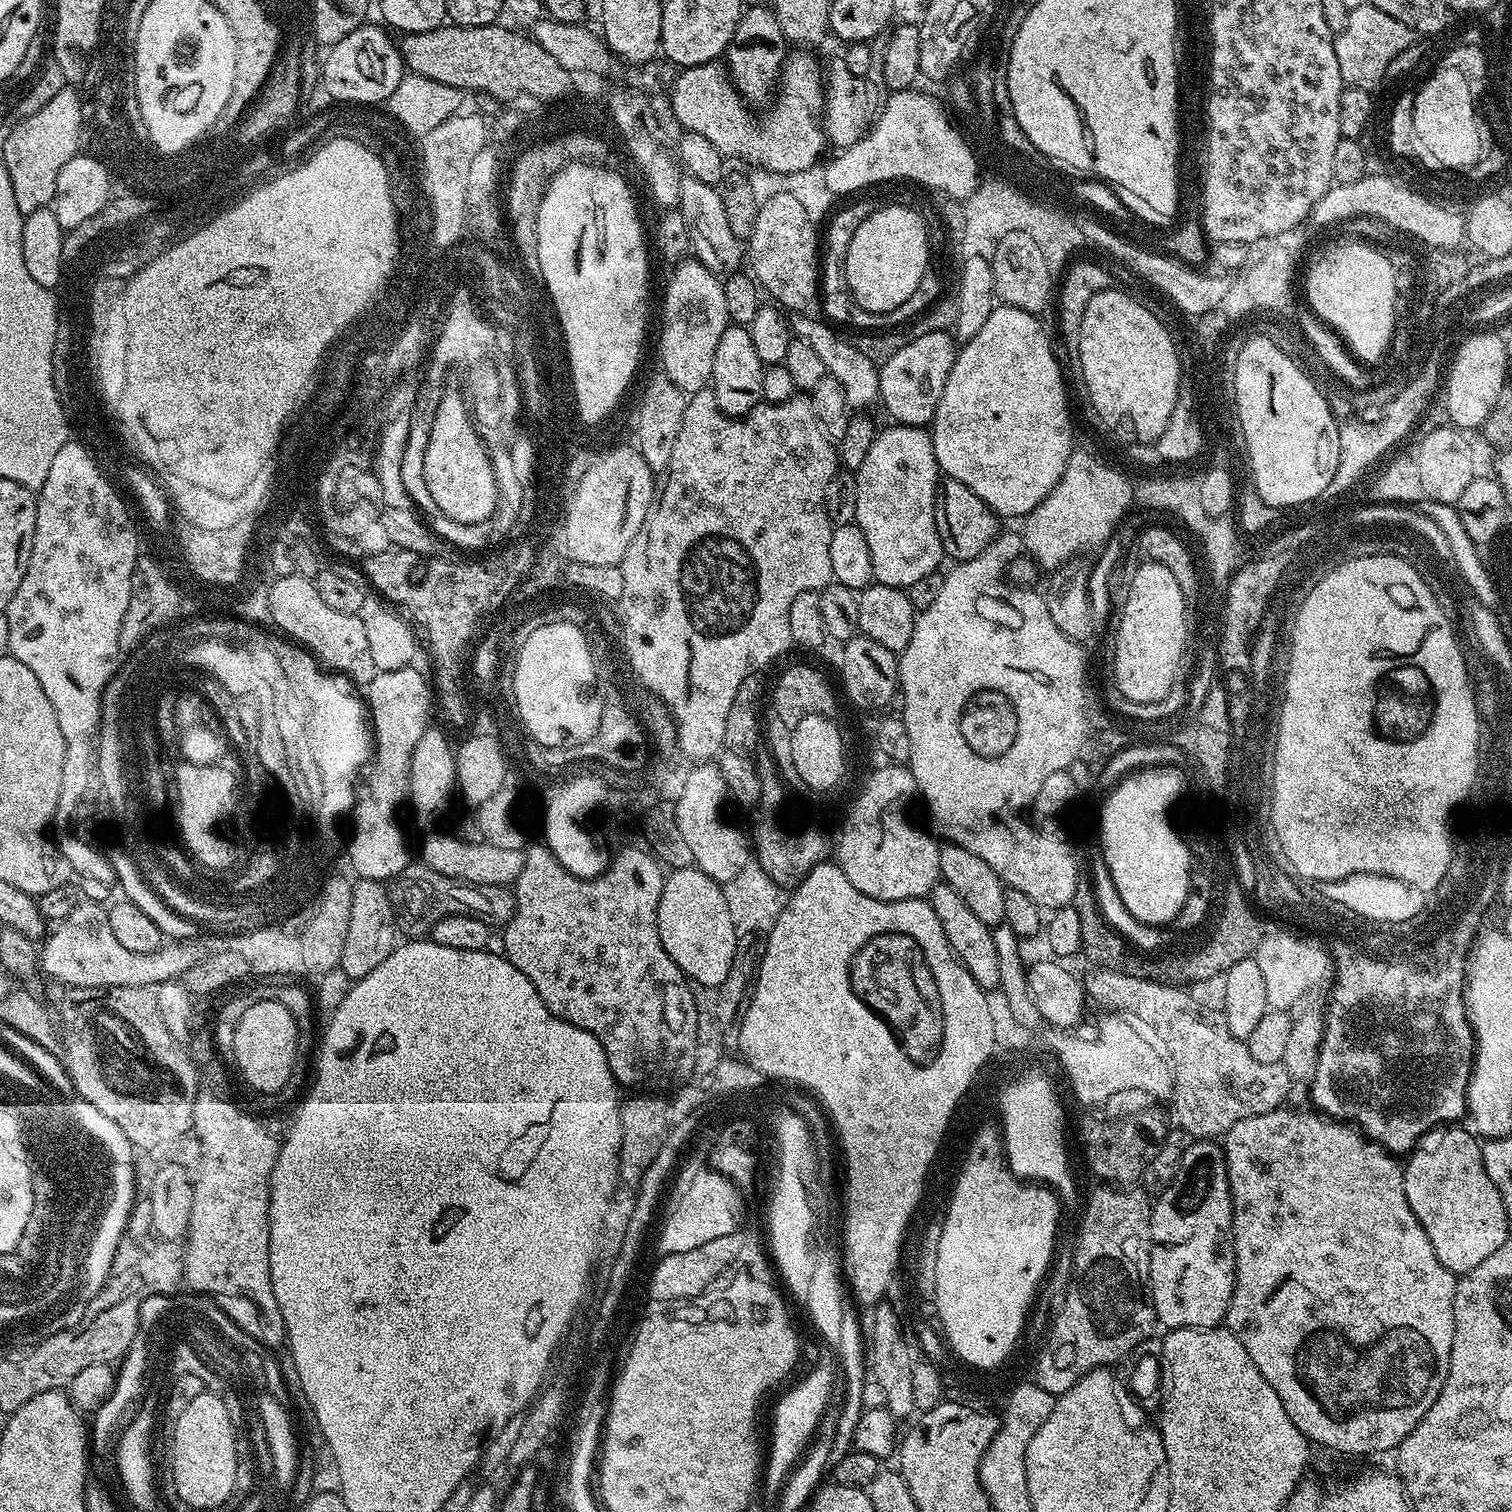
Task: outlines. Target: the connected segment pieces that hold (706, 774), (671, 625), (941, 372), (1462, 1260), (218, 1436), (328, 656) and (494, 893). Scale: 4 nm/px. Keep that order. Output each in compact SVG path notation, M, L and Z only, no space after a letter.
M714 762L712 767L692 773L677 814L678 830L682 830L682 838L686 838L690 846L693 865L717 882L732 880L750 861L750 844L745 833L743 836L740 832L731 832L720 821L720 811L724 808L724 800L728 799L728 787L720 773L720 765Z
M711 390L691 393L687 397L684 405L684 413L682 414L682 430L678 430L678 442L674 442L674 450L670 454L670 462L668 467L662 473L664 485L659 485L658 495L655 497L654 503L649 508L646 518L642 522L642 526L638 530L638 534L634 534L634 542L630 542L630 546L626 550L624 559L620 561L620 569L622 570L622 598L618 601L620 608L620 628L628 634L638 634L635 642L630 640L623 643L628 655L628 667L632 672L636 671L636 676L657 696L658 699L664 700L664 704L669 708L667 710L670 716L677 720L678 724L678 742L685 756L690 759L698 759L711 761L713 758L719 757L722 749L725 747L724 739L726 738L726 718L730 714L730 706L734 706L734 694L738 690L738 686L742 686L742 682L748 676L754 676L763 673L763 668L767 666L771 660L776 660L783 654L787 648L793 647L790 638L790 605L794 603L794 598L798 598L798 594L803 592L815 592L823 590L827 584L833 583L832 571L830 570L830 534L834 527L832 519L828 516L828 506L824 499L828 493L828 488L832 484L832 480L836 477L838 471L838 448L834 441L824 432L823 426L818 422L818 418L814 414L814 406L812 405L811 395L797 394L789 398L786 402L778 402L777 404L759 403L756 407L751 408L747 414L742 417L727 416L721 412L716 396Z
M931 332L922 334L922 338L914 338L914 342L902 346L894 358L879 365L879 403L884 404L895 423L909 424L915 428L931 425L957 351L957 341L948 332Z
M1460 1126L1428 1132L1407 1157L1408 1164L1403 1165L1404 1189L1410 1210L1414 1210L1418 1222L1426 1230L1430 1246L1434 1246L1434 1254L1438 1254L1438 1262L1457 1274L1474 1270L1478 1262L1490 1258L1490 1254L1494 1254L1494 1250L1498 1250L1498 1246L1502 1246L1510 1235L1510 1214L1505 1210L1494 1182L1490 1182L1490 1174L1486 1174L1480 1153L1481 1141L1471 1131L1468 1132L1463 1132Z
M212 1390L197 1391L193 1401L178 1415L172 1438L174 1485L182 1502L201 1506L204 1502L224 1500L226 1486L232 1484L237 1454L234 1426L222 1398Z
M307 575L285 576L285 582L277 585L273 594L282 594L282 602L269 602L269 617L285 632L280 631L285 637L311 652L323 667L347 676L357 686L366 686L375 678L374 657L370 655L366 626L360 616L338 614L338 610L326 606Z
M423 862L408 863L392 877L387 890L399 931L409 932L412 938L423 937L443 916L453 914L477 916L489 926L503 926L510 922L516 909L516 898L511 887L461 884L459 880L446 878L446 874L430 870Z

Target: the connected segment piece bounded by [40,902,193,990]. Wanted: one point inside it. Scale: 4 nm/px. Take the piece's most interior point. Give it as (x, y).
(83, 951)

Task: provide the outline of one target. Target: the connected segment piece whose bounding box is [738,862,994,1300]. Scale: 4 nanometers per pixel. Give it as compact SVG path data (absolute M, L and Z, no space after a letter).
M825 862L825 863L823 863L823 864L819 864L819 865L818 865L818 866L814 866L814 870L810 870L810 874L806 874L806 878L805 878L805 879L804 879L804 880L803 880L803 881L802 881L802 883L801 883L801 884L798 884L798 885L796 885L796 887L795 887L795 888L793 888L793 889L791 889L791 892L790 892L790 895L789 895L789 897L788 897L788 904L787 904L787 905L786 905L786 906L785 906L785 909L784 909L784 910L782 910L782 912L781 912L781 916L780 916L780 917L778 917L778 918L777 918L777 920L776 920L776 921L775 921L775 922L774 922L774 926L773 926L773 927L772 927L772 929L771 929L771 930L770 930L770 931L769 931L769 932L768 932L768 933L767 933L767 936L766 936L766 939L768 939L768 945L766 945L766 946L765 946L765 945L763 945L763 948L762 948L762 955L761 955L761 958L760 958L760 963L759 963L759 965L758 965L758 975L757 975L757 977L756 977L756 979L755 979L755 981L754 981L754 991L753 991L753 992L752 992L752 993L751 993L751 996L750 996L750 999L749 999L749 1000L748 1000L748 1001L747 1001L747 1004L746 1004L746 1007L745 1007L745 1008L744 1008L744 1009L743 1009L743 1012L742 1012L742 1019L741 1019L741 1020L740 1020L740 1021L739 1021L739 1024L738 1024L738 1030L739 1030L739 1032L740 1032L740 1033L742 1033L742 1035L743 1035L743 1041L742 1041L742 1047L743 1047L743 1050L744 1050L744 1053L745 1053L745 1054L747 1054L747 1056L748 1056L748 1057L750 1057L750 1060L749 1060L749 1065L751 1065L751 1066L752 1066L752 1067L753 1067L753 1068L754 1068L754 1070L758 1070L758 1071L760 1071L760 1070L761 1070L761 1069L764 1069L764 1071L765 1071L765 1073L769 1073L769 1074L775 1074L775 1075L776 1075L776 1076L793 1076L793 1077L796 1077L796 1079L798 1079L798 1080L802 1080L802 1081L804 1081L804 1083L806 1083L806 1084L810 1084L810 1085L812 1085L812 1086L813 1086L813 1087L814 1087L814 1088L816 1088L816 1089L817 1089L817 1090L818 1090L818 1098L819 1098L819 1099L820 1099L820 1103L821 1103L821 1105L822 1105L822 1108L823 1108L823 1111L824 1111L824 1112L825 1112L825 1113L827 1113L827 1115L828 1115L828 1116L829 1116L829 1117L830 1117L830 1120L831 1120L831 1123L832 1123L832 1124L833 1124L833 1125L834 1125L834 1128L835 1128L835 1124L834 1124L834 1123L836 1123L836 1128L837 1128L837 1130L838 1130L838 1131L840 1131L840 1144L841 1144L841 1146L842 1146L842 1147L844 1147L844 1156L845 1156L845 1158L846 1158L846 1159L848 1159L848 1217L846 1217L846 1218L845 1218L845 1220L844 1220L844 1250L843 1250L843 1248L842 1248L842 1268L843 1268L843 1271L844 1271L844 1272L845 1272L845 1273L846 1273L846 1280L847 1280L847 1283L848 1283L848 1280L849 1280L849 1282L850 1282L850 1283L852 1283L852 1287L851 1287L851 1288L850 1288L850 1292L851 1292L851 1295L852 1295L852 1296L854 1296L854 1295L856 1295L856 1294L858 1294L858 1295L860 1295L860 1299L862 1299L862 1300L874 1300L874 1299L875 1299L875 1298L876 1298L876 1296L879 1296L879 1295L883 1295L883 1294L884 1294L884 1292L885 1292L885 1290L886 1290L886 1286L887 1286L887 1284L888 1284L888 1272L890 1272L890 1271L891 1271L891 1270L892 1270L892 1265L893 1265L893 1261L894 1261L894 1260L896 1260L896 1252L897 1252L897 1240L900 1240L900 1231L901 1231L901 1228L902 1228L902 1227L904 1227L904 1222L905 1222L905 1217L906 1217L906 1216L908 1216L908 1211L909 1211L909 1209L912 1209L912 1206L913 1206L913 1201L916 1201L916 1199L917 1199L917 1193L918 1193L918 1192L920 1192L920 1184L921 1184L921 1177L922 1177L922 1176L924 1176L924 1170L925 1170L925 1165L928 1165L928 1161L930 1161L930 1159L932 1159L932 1153L933 1153L933 1148L936 1148L936 1143L937 1143L937 1141L938 1141L938 1140L940 1140L940 1134L941 1134L941 1133L942 1133L942 1131L944 1131L944 1123L945 1123L945 1121L947 1121L947 1119L948 1119L948 1117L949 1117L949 1113L951 1113L951 1111L952 1111L952 1107L953 1107L953 1105L955 1105L955 1102L956 1102L956 1097L957 1097L957 1096L960 1096L960 1094L961 1094L961 1093L962 1093L962 1092L963 1092L963 1091L964 1091L964 1090L965 1090L965 1087L966 1087L966 1086L967 1086L967 1085L969 1085L969 1083L970 1083L970 1082L971 1082L971 1081L973 1081L973 1080L974 1080L974 1079L973 1079L973 1075L974 1075L974 1073L975 1073L975 1071L976 1071L976 1067L977 1067L977 1065L979 1065L979 1064L980 1064L980 1061L981 1061L981 1060L986 1060L986 1058L990 1058L990 1057L991 1057L991 1052L990 1052L990 1051L989 1051L989 1049L990 1049L990 1047L991 1047L991 1043L992 1043L992 1028L993 1028L993 1027L994 1027L994 1025L993 1025L993 1019L992 1019L992 1017L991 1017L991 1012L992 1012L992 1005L991 1005L991 1003L990 1003L990 996L989 996L989 993L988 993L988 992L987 992L987 991L985 991L985 989L982 989L982 988L980 988L980 987L979 987L979 986L978 986L978 982L974 982L974 978L970 978L970 974L969 974L969 973L968 973L968 972L967 972L967 971L966 971L966 969L965 969L965 968L964 968L964 967L962 967L962 966L961 966L961 964L960 964L960 962L959 962L959 960L957 960L957 959L956 959L956 955L954 955L954 954L953 954L953 952L952 952L952 947L951 947L951 946L950 946L950 942L949 942L949 941L948 941L948 939L947 939L947 938L946 938L946 934L945 934L945 933L944 933L944 931L943 931L943 930L942 930L942 922L938 922L938 914L934 914L934 910L933 910L933 909L932 909L932 905L931 905L931 903L929 903L929 901L928 901L928 900L927 900L927 899L924 899L924 898L921 898L921 899L919 899L919 900L875 900L875 899L874 899L874 898L870 898L870 897L869 897L869 896L867 896L867 895L866 895L866 894L862 894L862 893L861 893L861 892L860 892L860 891L858 891L858 889L857 889L857 888L855 888L855 886L853 886L853 884L852 884L852 883L851 883L851 882L850 882L850 878L846 878L846 874L845 874L845 873L844 873L844 872L843 872L843 871L842 871L842 869L840 869L840 865L839 865L839 864L837 864L837 863L835 863L835 862Z

